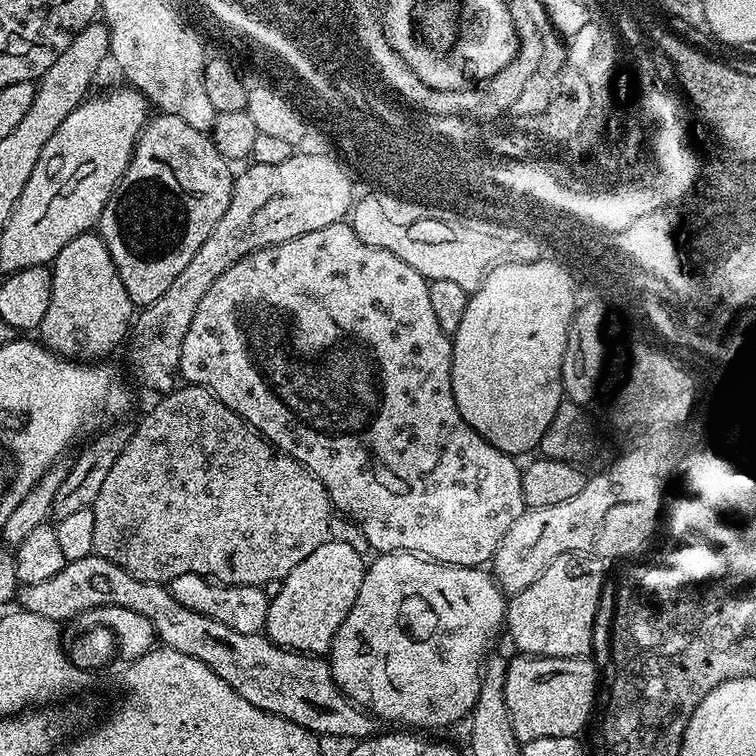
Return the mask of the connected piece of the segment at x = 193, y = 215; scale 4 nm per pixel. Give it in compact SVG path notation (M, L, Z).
M156 114L145 124L136 140L126 174L122 174L118 186L110 194L98 225L98 234L110 250L118 278L122 278L122 286L126 286L126 294L133 305L158 302L174 283L174 278L178 278L178 273L189 264L190 258L198 254L198 246L210 238L210 230L218 226L222 214L226 214L226 206L230 206L234 172L228 168L231 168L229 161L216 148L211 135L194 130L194 126L182 122L182 118L174 114Z

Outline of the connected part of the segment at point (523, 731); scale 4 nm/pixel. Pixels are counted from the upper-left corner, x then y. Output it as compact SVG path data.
M523 654L513 655L513 660L507 661L504 677L506 678L506 686L504 693L506 694L506 710L510 714L510 726L514 730L517 740L521 745L534 742L538 738L566 738L567 736L579 737L580 731L588 724L588 719L592 716L592 707L596 704L596 668L591 664L588 658L553 658L552 656L526 656Z

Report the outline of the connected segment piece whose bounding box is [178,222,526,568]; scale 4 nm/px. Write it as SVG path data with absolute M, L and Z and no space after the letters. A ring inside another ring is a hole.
M351 223L322 226L322 230L302 234L279 245L278 250L251 252L214 278L210 290L202 294L198 310L194 310L194 320L182 342L178 372L187 383L208 388L222 403L230 406L234 414L261 432L279 452L285 452L301 466L309 468L314 478L326 486L333 509L361 528L373 553L415 552L440 564L479 568L491 561L498 542L506 538L506 530L510 530L526 510L522 498L522 468L513 457L486 442L486 438L479 436L462 418L452 389L452 341L449 333L438 326L434 310L430 310L428 285L429 281L418 274L414 266L406 266L402 258L362 242L358 234L354 234Z

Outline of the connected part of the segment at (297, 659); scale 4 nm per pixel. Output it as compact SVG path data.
M98 555L69 560L64 569L52 578L45 578L42 582L25 584L19 589L18 604L23 611L42 614L42 618L50 618L57 622L72 620L83 617L84 613L101 608L102 606L126 606L126 610L135 610L155 626L158 640L165 648L173 648L182 654L190 654L190 658L198 658L198 662L206 662L218 678L225 680L246 702L258 706L275 716L286 718L306 730L310 730L317 738L324 736L341 736L347 742L359 742L368 739L369 736L377 735L377 721L364 709L356 707L343 690L339 688L332 677L332 670L328 667L327 659L319 656L310 656L303 652L291 652L288 648L279 648L267 635L255 632L254 634L242 634L214 618L204 614L198 614L182 602L172 597L171 591L163 584L146 582L134 578L122 566L114 566L106 558Z

